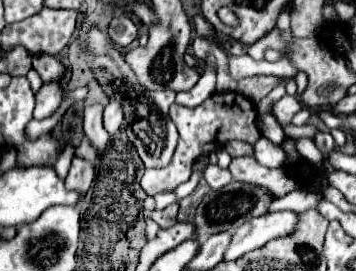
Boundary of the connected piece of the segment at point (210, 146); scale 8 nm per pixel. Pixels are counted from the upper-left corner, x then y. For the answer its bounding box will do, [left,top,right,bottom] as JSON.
[142,92,262,196]

